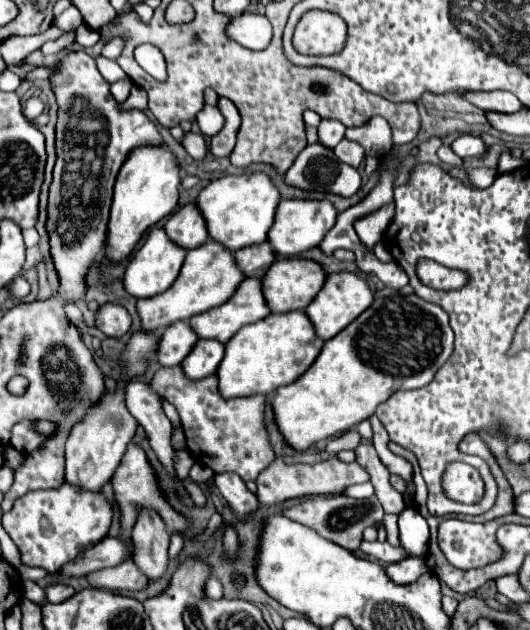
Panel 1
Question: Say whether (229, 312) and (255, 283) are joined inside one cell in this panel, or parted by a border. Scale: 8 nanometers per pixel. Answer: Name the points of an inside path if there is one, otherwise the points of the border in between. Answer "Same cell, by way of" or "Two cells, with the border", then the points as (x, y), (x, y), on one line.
Same cell, by way of (250, 310)

